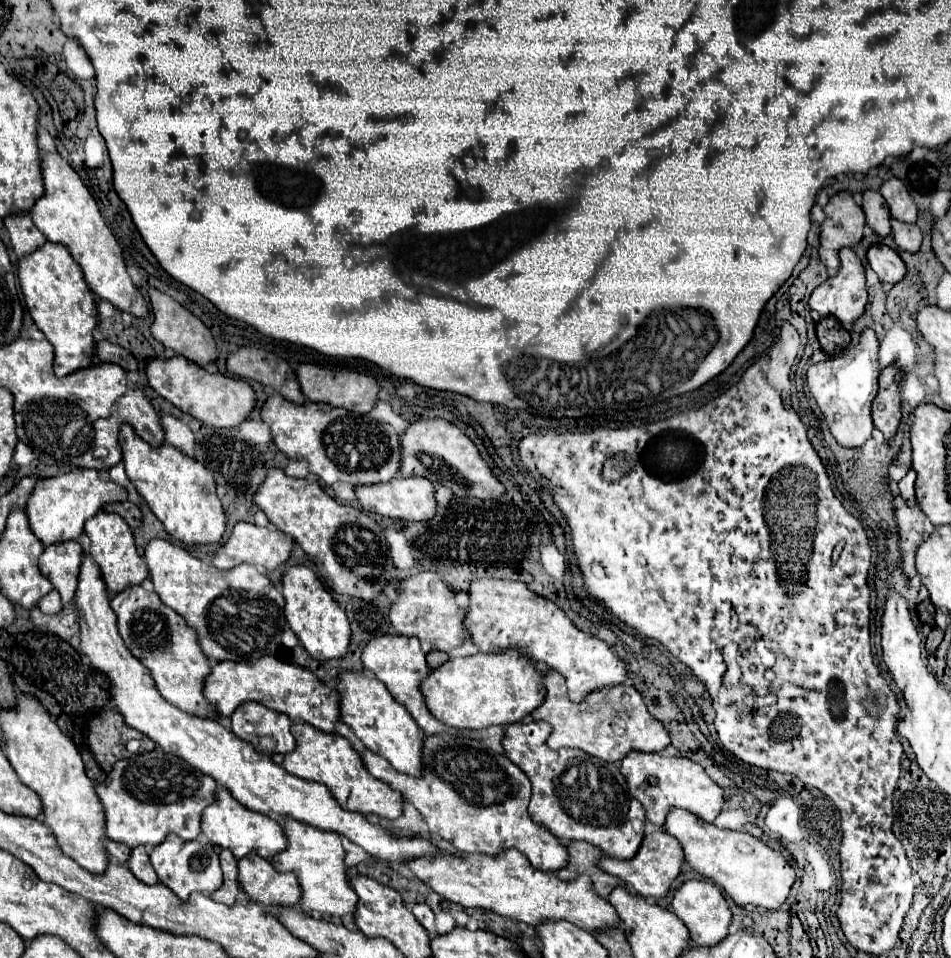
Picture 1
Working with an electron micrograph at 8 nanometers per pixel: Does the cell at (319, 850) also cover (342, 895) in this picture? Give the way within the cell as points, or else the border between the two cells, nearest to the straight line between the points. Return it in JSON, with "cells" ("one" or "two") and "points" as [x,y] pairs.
{"cells":"one","points":[[332,858]]}

